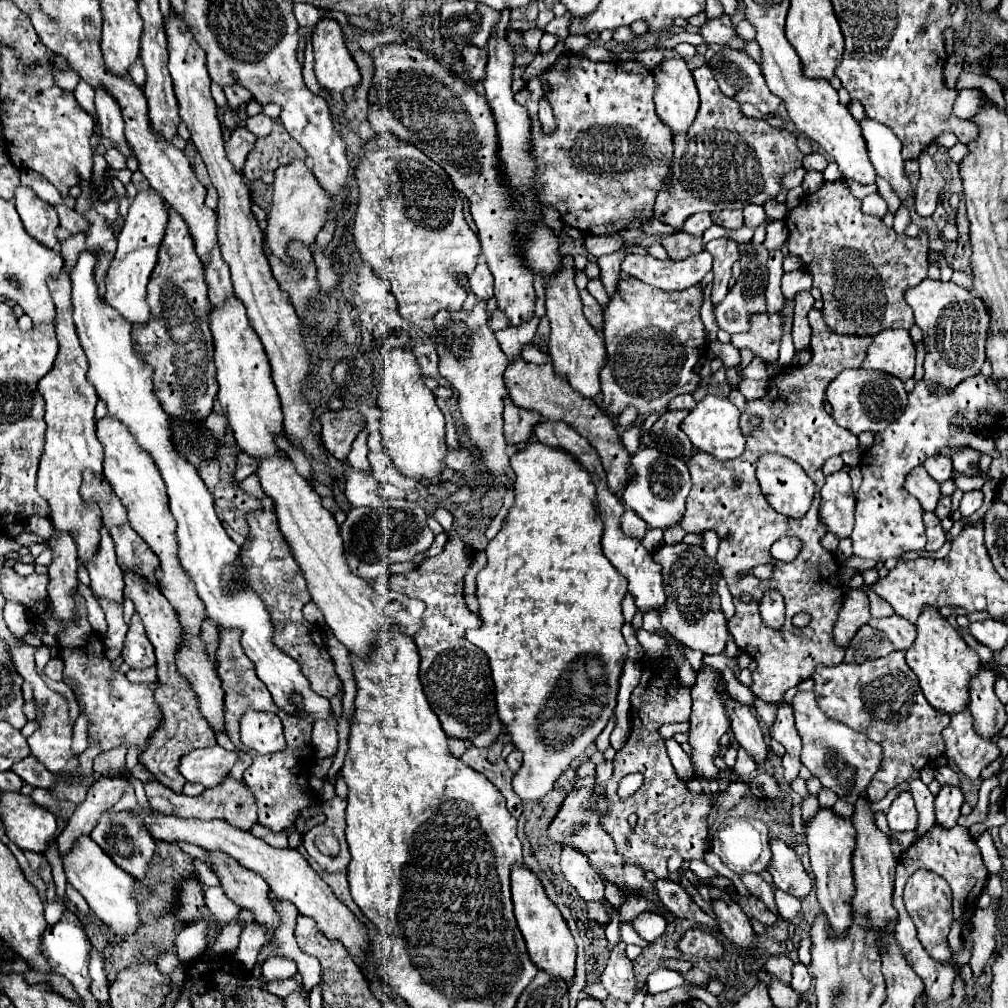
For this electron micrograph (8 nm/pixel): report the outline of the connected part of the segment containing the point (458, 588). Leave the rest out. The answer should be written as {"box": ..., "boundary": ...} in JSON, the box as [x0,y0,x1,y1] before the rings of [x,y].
{"box":[390,534,502,748],"boundary":[[[452,534],[442,554],[428,558],[418,564],[410,574],[390,576],[394,592],[402,592],[410,598],[418,598],[426,604],[424,626],[418,630],[414,642],[420,650],[420,682],[424,694],[436,712],[442,730],[450,738],[468,740],[476,748],[488,748],[502,734],[502,720],[496,714],[494,682],[486,654],[470,644],[464,632],[472,626],[482,626],[482,620],[468,610],[462,588],[464,574],[474,560],[474,548],[468,546],[460,536]]]}

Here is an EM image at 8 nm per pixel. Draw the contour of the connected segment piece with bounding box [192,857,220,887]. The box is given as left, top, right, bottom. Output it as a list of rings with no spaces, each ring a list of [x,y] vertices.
[[[192,857],[192,860],[196,870],[198,871],[201,883],[208,887],[218,886],[220,884],[217,876],[206,866],[206,864],[194,857]]]

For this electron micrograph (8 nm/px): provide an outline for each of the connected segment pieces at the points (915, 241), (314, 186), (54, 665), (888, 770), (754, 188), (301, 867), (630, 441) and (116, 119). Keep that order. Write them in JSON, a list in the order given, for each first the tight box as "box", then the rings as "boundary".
[{"box":[788,180,928,336],"boundary":[[[844,180],[824,182],[814,194],[806,194],[800,204],[788,212],[788,250],[790,254],[802,258],[804,268],[812,274],[814,286],[820,288],[824,298],[824,320],[838,334],[856,334],[856,336],[876,336],[886,328],[904,328],[914,326],[914,314],[904,302],[904,290],[916,286],[928,276],[928,232],[922,236],[910,238],[896,234],[894,228],[888,228],[880,218],[868,216],[860,210],[860,200],[850,194],[850,188]]]},{"box":[266,160,330,262],"boundary":[[[292,160],[286,166],[280,166],[276,170],[274,178],[274,200],[268,212],[268,228],[266,228],[266,244],[278,258],[288,262],[286,256],[286,244],[290,240],[300,240],[306,246],[314,242],[318,230],[328,220],[328,206],[330,206],[330,194],[318,186],[318,180],[314,178],[312,170],[304,164],[304,160]]]},{"box":[44,658,64,680],"boundary":[[[52,658],[46,668],[44,668],[44,674],[52,680],[62,680],[62,670],[64,670],[64,662],[60,658]]]},{"box":[812,652,950,802],"boundary":[[[892,652],[864,664],[842,662],[830,668],[818,666],[812,680],[818,704],[830,718],[848,726],[872,724],[862,732],[884,748],[882,768],[874,774],[868,786],[868,796],[872,802],[880,802],[890,788],[918,778],[918,772],[928,762],[944,754],[942,730],[950,724],[950,716],[936,714],[936,710],[932,710],[920,690],[916,674],[904,660],[904,652]]]},{"box":[654,66,804,230],"boundary":[[[708,66],[696,68],[692,76],[700,94],[700,110],[686,134],[672,132],[672,170],[654,202],[654,218],[674,230],[682,230],[684,220],[694,212],[744,208],[748,204],[764,204],[766,198],[776,198],[780,178],[800,168],[804,158],[796,146],[794,132],[776,130],[762,119],[744,116],[740,104],[718,90]]]},{"box":[132,806,370,968],"boundary":[[[138,806],[132,812],[146,822],[146,828],[150,830],[150,834],[156,840],[164,840],[164,842],[184,840],[184,842],[196,844],[204,850],[222,850],[228,856],[232,856],[234,860],[238,860],[244,868],[254,870],[256,874],[260,874],[266,880],[266,884],[272,888],[272,894],[276,898],[290,900],[298,908],[300,914],[314,918],[320,932],[326,938],[342,942],[342,946],[350,952],[350,956],[358,964],[358,968],[364,966],[366,954],[368,954],[368,948],[370,948],[370,940],[368,940],[368,932],[366,932],[364,924],[334,896],[330,886],[310,868],[310,864],[302,858],[302,854],[298,850],[272,848],[264,840],[254,838],[250,832],[242,832],[242,830],[234,828],[226,820],[208,820],[208,822],[204,822],[204,820],[192,820],[192,818],[162,816],[152,808],[150,810],[140,810]]]},{"box":[622,424,640,454],"boundary":[[[634,424],[622,432],[622,444],[630,454],[636,454],[640,448],[640,426]]]},{"box":[96,88,132,158],"boundary":[[[102,88],[96,90],[96,118],[100,124],[102,136],[110,138],[112,146],[116,150],[120,150],[126,158],[130,158],[132,154],[130,154],[130,146],[126,144],[126,138],[124,138],[124,120],[122,120],[120,108],[114,102],[114,98]]]}]

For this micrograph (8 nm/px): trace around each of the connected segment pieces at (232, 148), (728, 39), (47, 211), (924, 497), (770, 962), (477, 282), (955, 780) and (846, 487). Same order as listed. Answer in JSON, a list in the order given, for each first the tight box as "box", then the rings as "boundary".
[{"box":[226,126,256,172],"boundary":[[[244,126],[236,128],[232,136],[226,140],[226,156],[230,158],[230,162],[234,162],[234,170],[242,172],[248,152],[254,148],[254,142],[256,142],[256,136],[250,134]]]},{"box":[700,14,744,50],"boundary":[[[722,14],[722,18],[716,20],[706,20],[704,26],[700,28],[700,36],[704,38],[706,44],[720,44],[720,46],[730,46],[734,50],[742,50],[744,40],[736,34],[730,18],[726,14]]]},{"box":[14,186,58,248],"boundary":[[[18,186],[14,192],[16,208],[26,232],[46,248],[56,248],[58,238],[54,234],[58,226],[58,212],[48,202],[40,200],[28,186]]]},{"box":[904,466,942,510],"boundary":[[[918,466],[908,474],[904,488],[922,504],[924,510],[934,510],[942,496],[940,484],[924,470],[924,466]]]},{"box":[766,954,792,982],"boundary":[[[784,954],[770,956],[766,960],[766,970],[772,972],[782,982],[790,982],[792,980],[792,960],[788,956],[784,956]]]},{"box":[470,254,494,300],"boundary":[[[480,254],[476,268],[470,274],[470,288],[478,300],[490,300],[492,298],[492,284],[494,284],[494,278],[486,266],[486,260]]]},{"box":[936,766,960,786],"boundary":[[[942,766],[942,768],[936,768],[936,776],[940,786],[960,786],[960,778],[958,778],[958,772],[952,768],[952,766]]]},{"box":[818,470,856,540],"boundary":[[[840,470],[832,476],[826,476],[826,484],[822,488],[822,504],[818,510],[826,530],[836,534],[840,540],[848,538],[854,526],[854,506],[856,498],[848,472]]]}]

